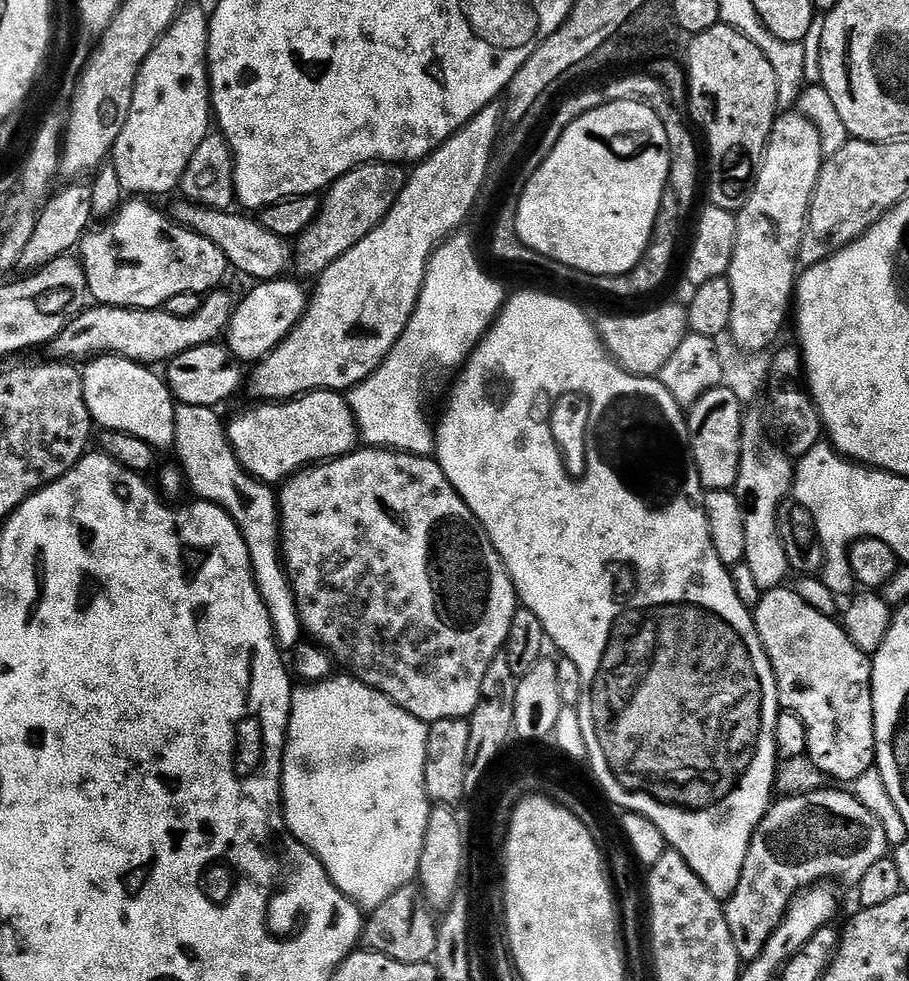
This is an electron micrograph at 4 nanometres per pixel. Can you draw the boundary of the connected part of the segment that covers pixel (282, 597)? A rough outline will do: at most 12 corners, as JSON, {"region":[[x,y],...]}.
{"region":[[177,404],[174,453],[193,497],[250,550],[276,645],[302,629],[280,505],[238,462],[216,408]]}

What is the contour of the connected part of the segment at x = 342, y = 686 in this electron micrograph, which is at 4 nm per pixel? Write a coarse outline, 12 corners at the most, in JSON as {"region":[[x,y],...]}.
{"region":[[351,674],[292,694],[291,839],[362,910],[417,879],[428,727]]}

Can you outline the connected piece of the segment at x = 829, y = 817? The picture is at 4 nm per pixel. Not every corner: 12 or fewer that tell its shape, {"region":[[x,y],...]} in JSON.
{"region":[[851,791],[780,796],[724,904],[741,961],[797,892],[859,885],[890,845]]}

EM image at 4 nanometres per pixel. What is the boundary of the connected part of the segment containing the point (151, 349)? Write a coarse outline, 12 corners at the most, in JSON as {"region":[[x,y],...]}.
{"region":[[221,286],[190,318],[89,306],[47,345],[53,360],[119,354],[167,365],[227,333]]}

